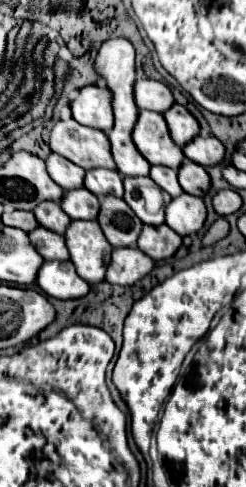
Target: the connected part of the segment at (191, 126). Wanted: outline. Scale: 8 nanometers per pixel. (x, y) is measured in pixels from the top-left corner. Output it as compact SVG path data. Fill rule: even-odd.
M175 104L163 116L165 116L167 124L169 124L171 138L179 146L185 146L187 142L191 142L199 134L199 122L197 122L197 118L185 106Z

